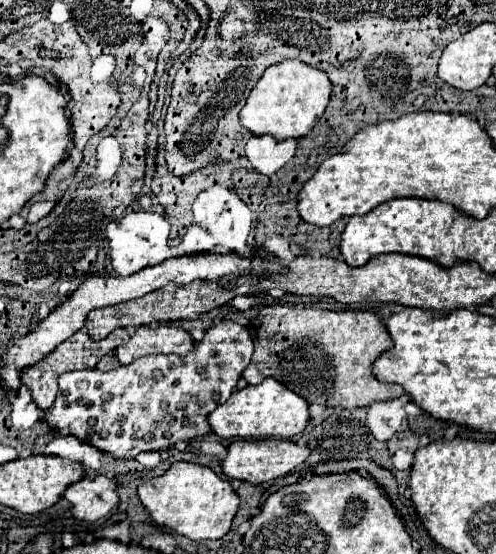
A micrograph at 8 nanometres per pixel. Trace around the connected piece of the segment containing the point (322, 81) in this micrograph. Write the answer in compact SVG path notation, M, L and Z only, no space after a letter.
M285 60L265 70L257 86L251 90L245 108L239 112L241 124L255 136L271 134L275 140L303 138L323 116L331 96L327 74L301 60Z

